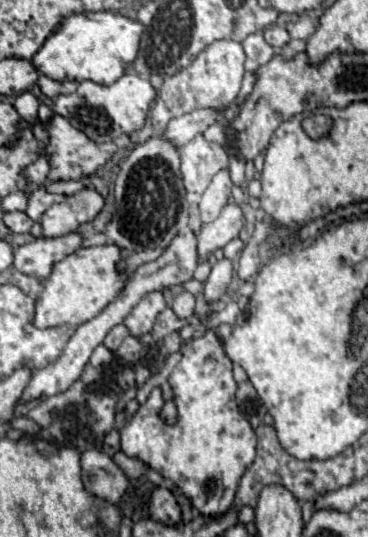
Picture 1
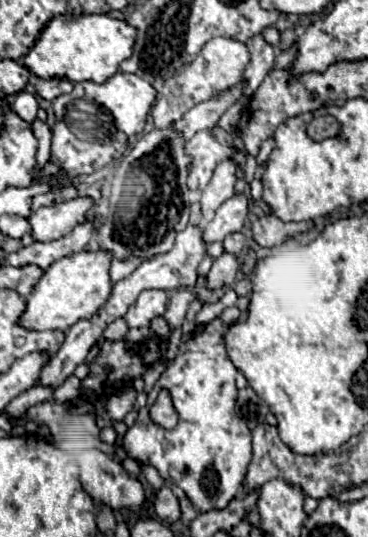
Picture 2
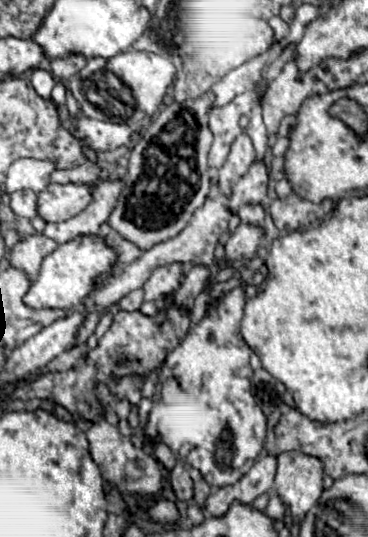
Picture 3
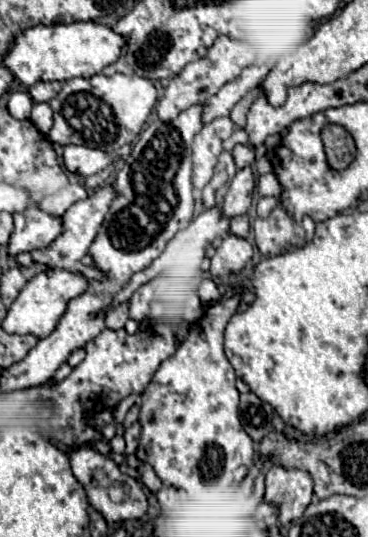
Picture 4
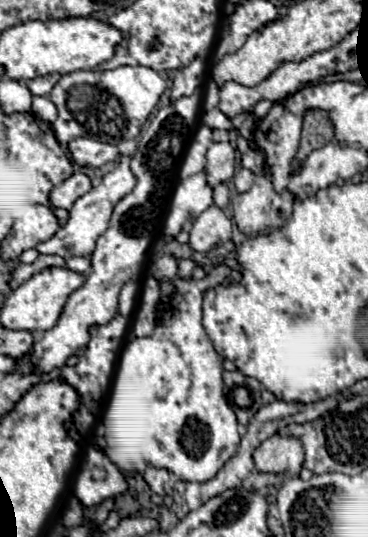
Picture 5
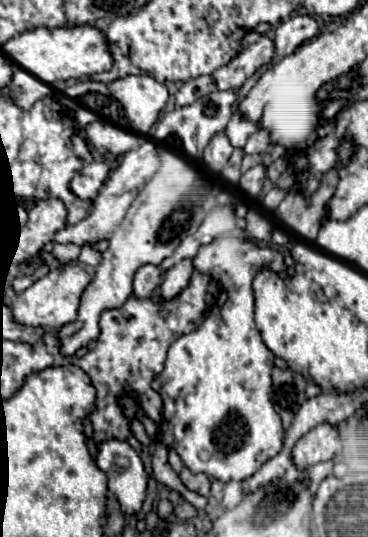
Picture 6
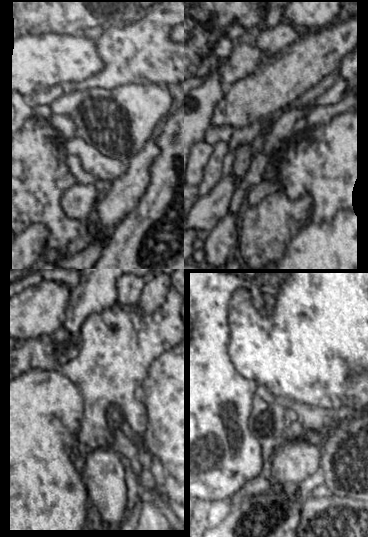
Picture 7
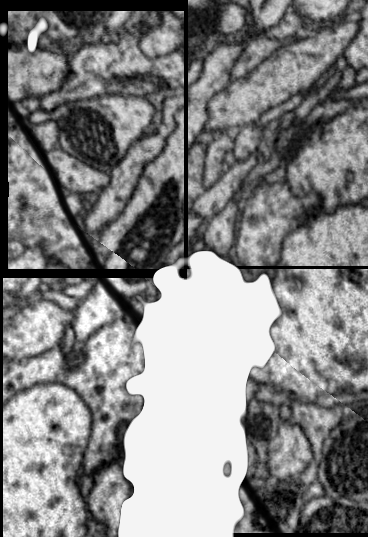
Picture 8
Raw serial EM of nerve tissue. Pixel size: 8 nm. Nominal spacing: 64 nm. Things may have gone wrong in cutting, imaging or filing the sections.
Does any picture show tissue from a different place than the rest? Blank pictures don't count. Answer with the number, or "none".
none

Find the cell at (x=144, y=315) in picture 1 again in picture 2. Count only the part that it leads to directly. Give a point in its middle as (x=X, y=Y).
(x=150, y=303)

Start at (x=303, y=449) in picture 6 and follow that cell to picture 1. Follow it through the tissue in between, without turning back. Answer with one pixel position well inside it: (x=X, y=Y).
(x=279, y=517)

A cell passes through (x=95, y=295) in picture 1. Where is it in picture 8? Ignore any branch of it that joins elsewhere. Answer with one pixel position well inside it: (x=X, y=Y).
(x=40, y=326)

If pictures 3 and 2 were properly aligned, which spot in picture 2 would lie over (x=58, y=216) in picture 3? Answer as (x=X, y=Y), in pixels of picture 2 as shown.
(x=41, y=240)

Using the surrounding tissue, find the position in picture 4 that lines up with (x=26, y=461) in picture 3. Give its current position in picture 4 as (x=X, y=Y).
(x=13, y=485)

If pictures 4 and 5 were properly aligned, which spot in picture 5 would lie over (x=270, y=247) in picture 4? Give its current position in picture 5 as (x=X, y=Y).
(x=251, y=225)

